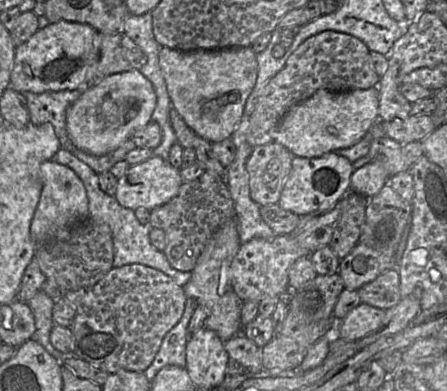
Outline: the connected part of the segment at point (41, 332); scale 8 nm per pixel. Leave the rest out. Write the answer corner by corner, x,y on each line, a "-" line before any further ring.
57,288
49,295
46,295
44,291
39,291
31,300
26,302
35,318
36,330
31,339
42,345
54,358
62,363
65,356
53,347
50,333
54,326
52,317
54,303
57,299
64,296
64,292

